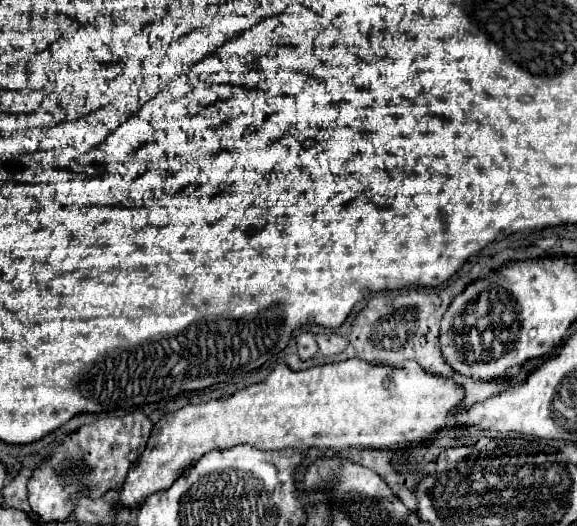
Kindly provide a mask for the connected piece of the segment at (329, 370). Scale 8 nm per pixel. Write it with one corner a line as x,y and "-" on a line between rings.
353,358
337,364
315,366
309,370
293,372
285,362
279,362
273,372
259,384
251,384
225,400
209,400
205,404
187,404
185,408
165,414
153,428
147,448
141,460
129,470
121,492
115,492
123,508
137,508
147,496
169,488
185,470
189,470
203,454
211,450
227,450
239,444
249,444
259,450
283,450
283,448
371,448
371,450
395,450
399,446
421,442
449,426
455,432
455,414
459,410
459,400
463,398
463,388
451,378
425,372
417,362
407,360
401,366
369,364
365,360

